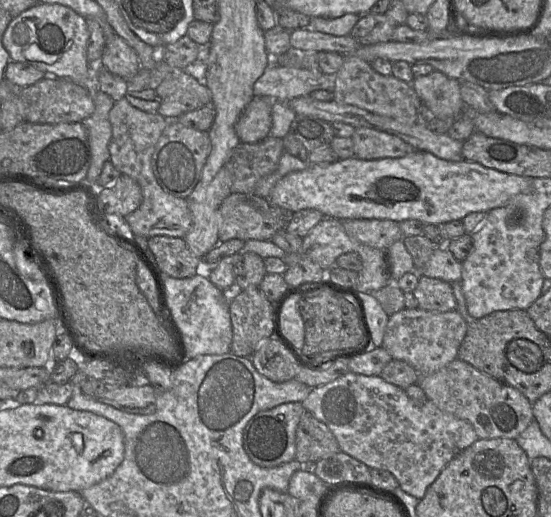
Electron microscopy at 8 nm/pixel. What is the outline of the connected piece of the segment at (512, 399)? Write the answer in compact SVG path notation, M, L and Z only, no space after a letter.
M458 358L438 371L421 377L418 384L439 409L470 422L482 439L516 439L535 419L532 402L519 390Z

